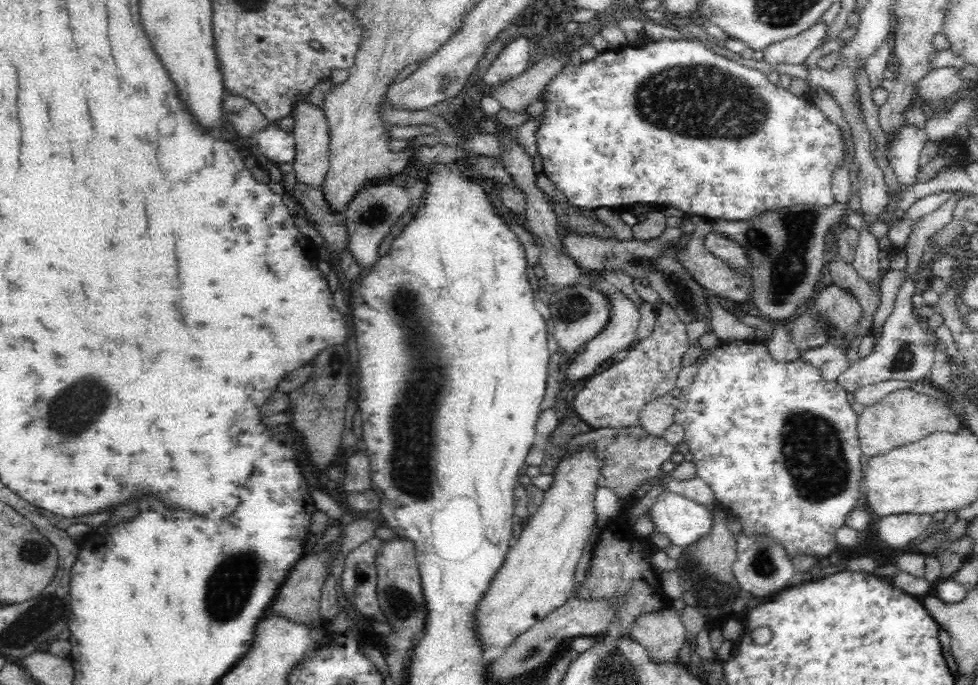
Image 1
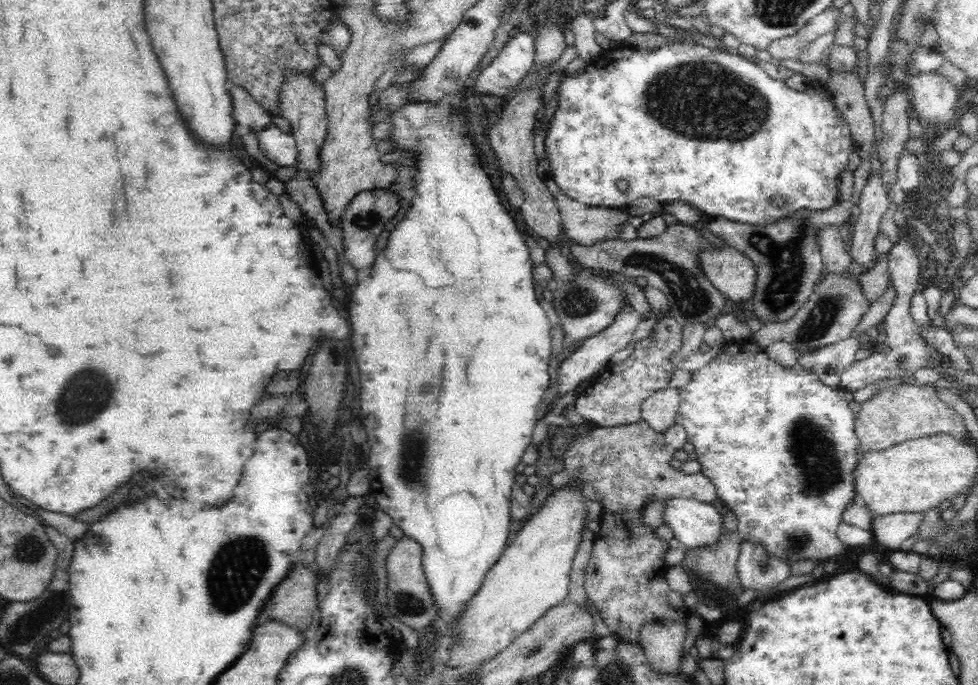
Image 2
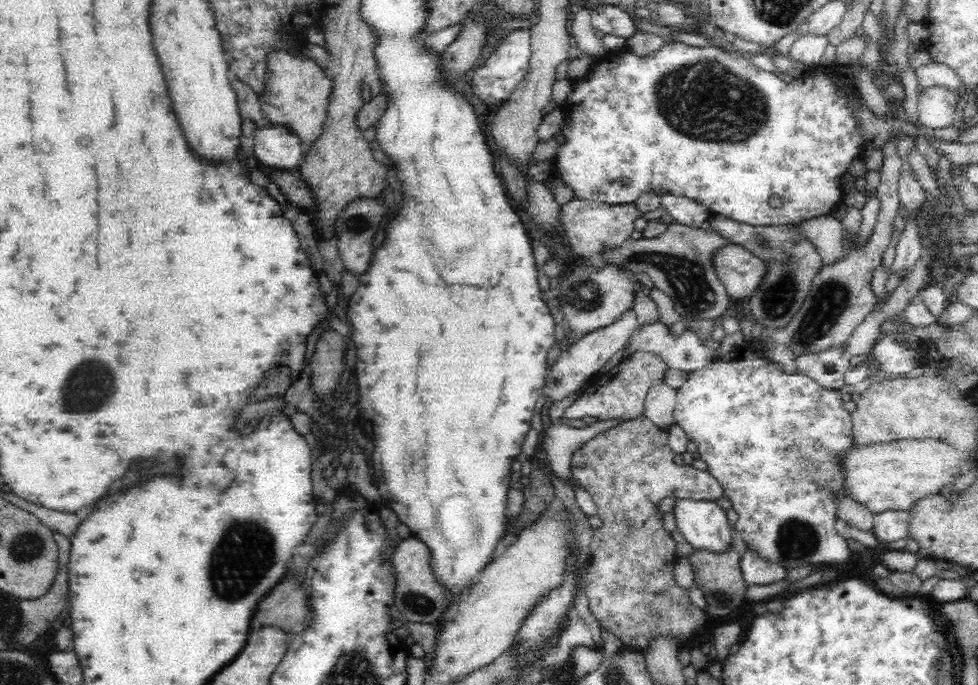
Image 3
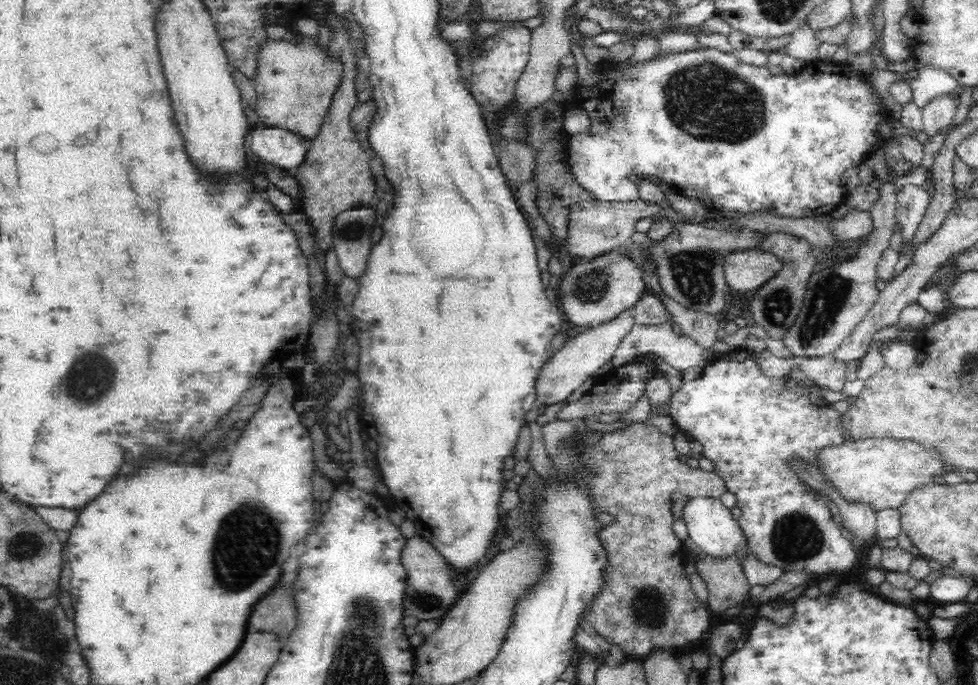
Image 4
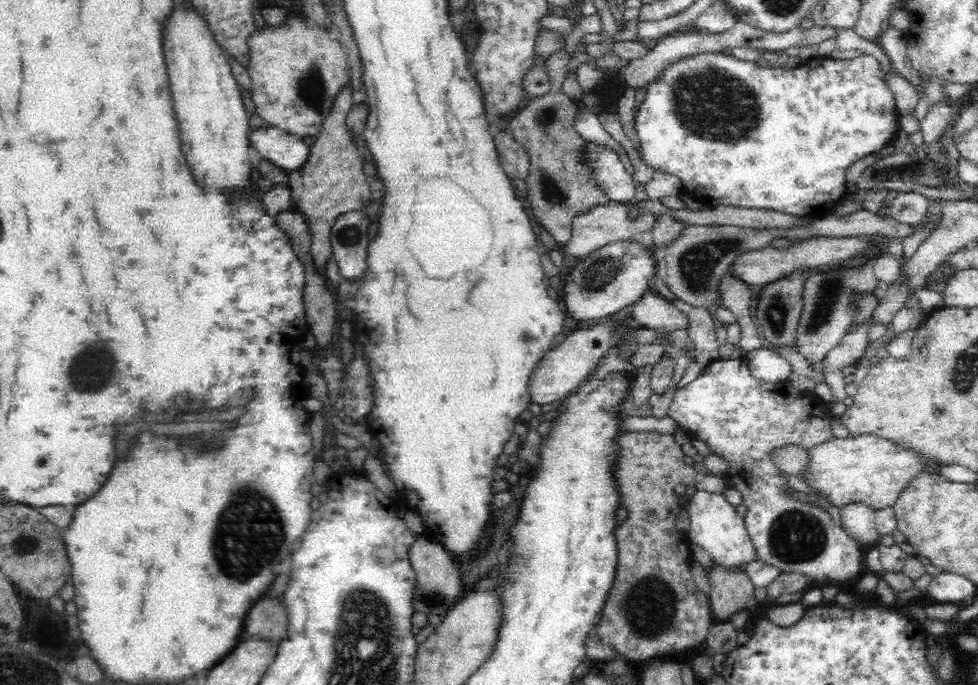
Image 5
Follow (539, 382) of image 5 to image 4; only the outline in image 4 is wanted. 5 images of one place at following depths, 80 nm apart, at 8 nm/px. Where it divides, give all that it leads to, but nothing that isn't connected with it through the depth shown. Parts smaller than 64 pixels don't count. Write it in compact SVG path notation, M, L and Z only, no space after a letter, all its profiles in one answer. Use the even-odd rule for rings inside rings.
M626 309L624 312L620 313L615 319L610 322L598 325L594 327L593 330L582 330L582 336L576 336L572 338L570 342L566 340L563 348L556 352L554 356L549 358L544 366L541 367L541 371L537 374L536 381L536 394L537 394L537 404L556 404L556 402L565 401L574 390L580 388L590 376L594 376L594 373L598 371L603 364L606 364L608 360L612 359L616 349L622 339L632 330L635 325L635 316L632 309Z

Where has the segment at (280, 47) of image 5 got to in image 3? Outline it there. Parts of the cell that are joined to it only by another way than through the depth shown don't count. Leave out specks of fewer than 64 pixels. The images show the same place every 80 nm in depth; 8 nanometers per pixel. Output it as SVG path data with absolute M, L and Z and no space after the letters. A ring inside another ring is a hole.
M272 50L267 56L263 97L259 98L263 115L270 124L286 126L300 139L304 152L310 150L322 134L327 117L331 82L314 60L296 58L284 50Z

